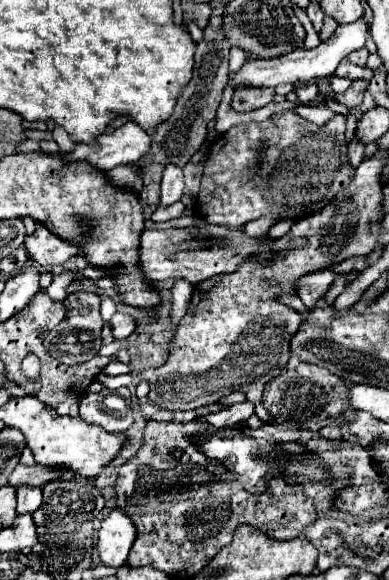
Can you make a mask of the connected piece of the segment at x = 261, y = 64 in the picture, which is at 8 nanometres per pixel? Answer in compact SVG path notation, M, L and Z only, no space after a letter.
M360 17L354 23L338 25L338 29L332 33L330 39L322 41L314 49L302 49L292 51L290 55L284 55L282 59L246 59L242 67L236 73L230 73L230 85L232 89L240 87L276 87L280 83L296 83L296 81L310 81L320 75L332 75L338 67L340 59L344 59L348 53L364 47L368 35L368 23L364 17Z

